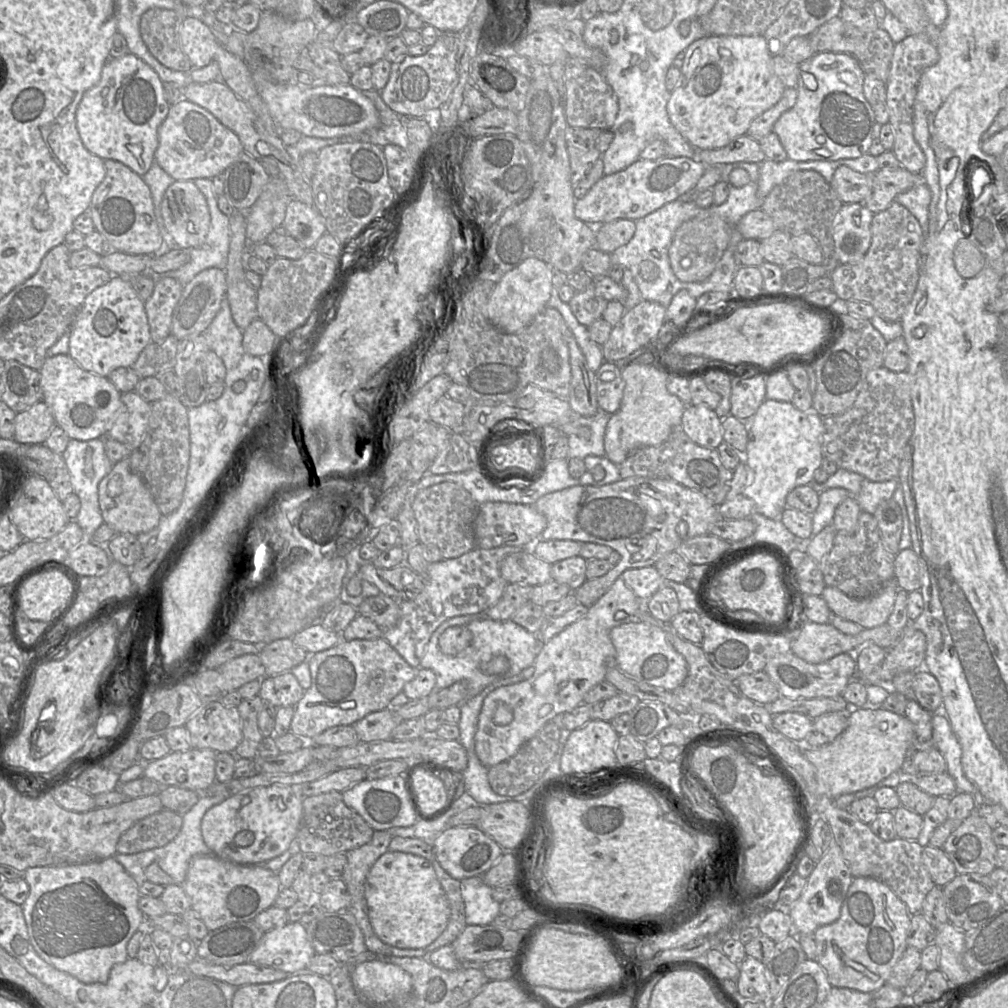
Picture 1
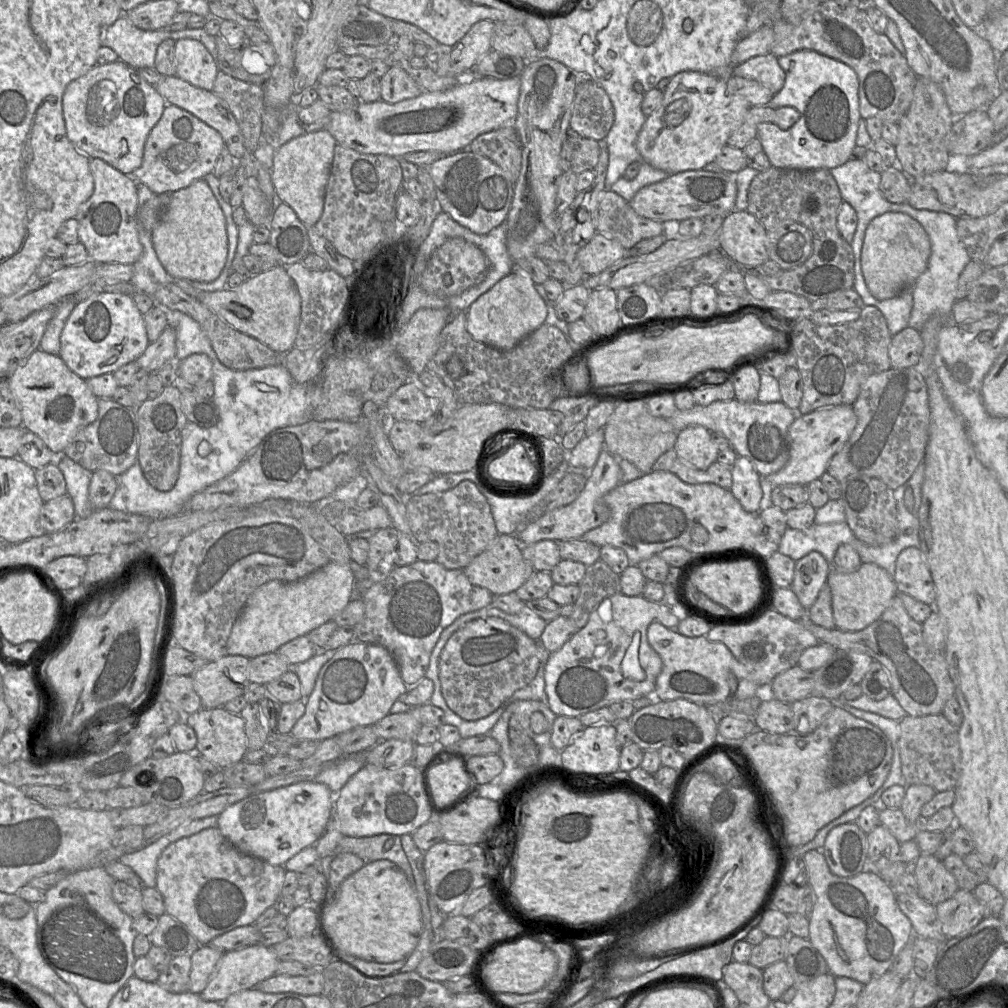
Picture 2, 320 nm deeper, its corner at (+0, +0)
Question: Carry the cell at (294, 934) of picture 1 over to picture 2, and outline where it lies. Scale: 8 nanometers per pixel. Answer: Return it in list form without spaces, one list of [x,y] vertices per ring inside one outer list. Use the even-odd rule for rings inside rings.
[[[261,944],[224,952],[217,963],[216,975],[209,981],[200,995],[206,1001],[223,1002],[228,996],[242,990],[254,988],[263,980],[275,975],[279,962],[280,960],[272,947]]]

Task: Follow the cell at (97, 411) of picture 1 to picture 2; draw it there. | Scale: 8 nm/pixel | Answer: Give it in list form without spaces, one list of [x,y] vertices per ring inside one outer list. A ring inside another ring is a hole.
[[[35,350],[13,373],[5,378],[22,414],[22,427],[39,436],[56,455],[61,455],[67,445],[84,427],[92,424],[98,416],[98,399],[87,385],[87,381],[68,368],[59,355]]]

